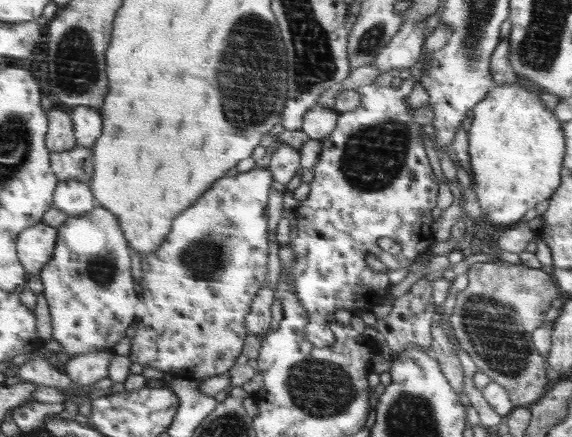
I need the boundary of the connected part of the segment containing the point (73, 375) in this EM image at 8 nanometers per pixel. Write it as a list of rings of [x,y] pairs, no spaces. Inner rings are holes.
[[[112,350],[79,353],[69,359],[66,375],[77,389],[90,386],[108,377],[108,365],[113,355]]]

